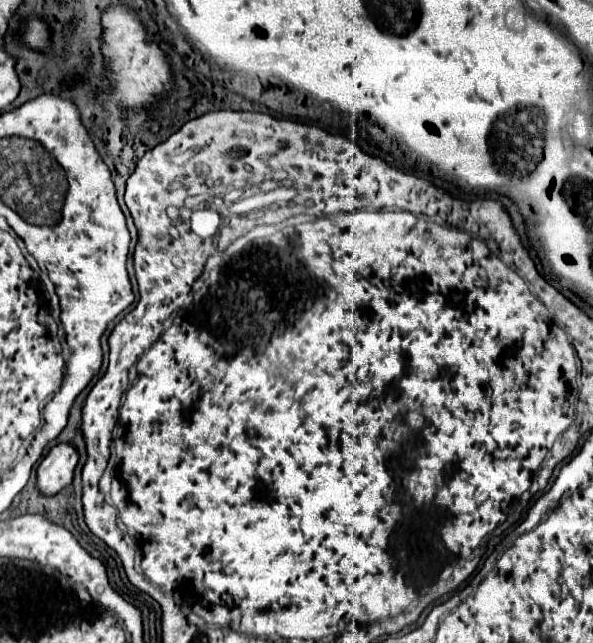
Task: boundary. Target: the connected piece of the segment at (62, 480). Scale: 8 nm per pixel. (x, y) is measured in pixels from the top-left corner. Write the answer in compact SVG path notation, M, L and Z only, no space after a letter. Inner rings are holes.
M69 443L51 447L41 465L37 467L37 489L45 497L57 495L73 481L73 471L79 461L77 451Z

